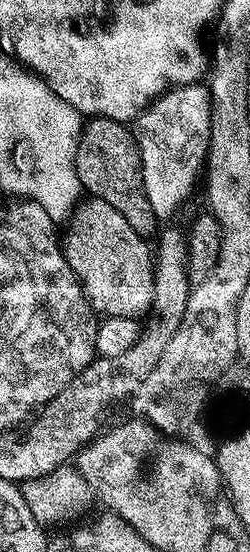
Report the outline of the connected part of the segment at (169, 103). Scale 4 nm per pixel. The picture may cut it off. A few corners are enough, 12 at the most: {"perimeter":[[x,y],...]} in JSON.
{"perimeter":[[170,86],[137,116],[158,220],[206,166],[210,90]]}

